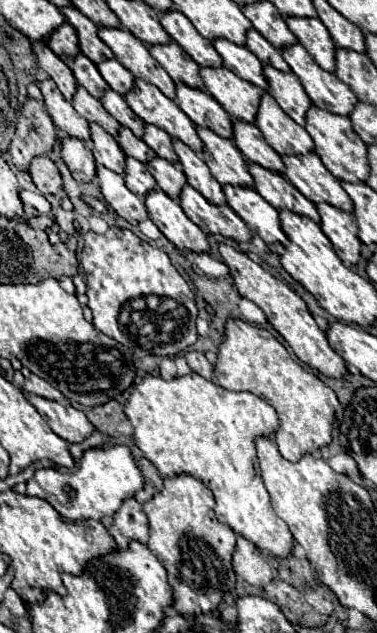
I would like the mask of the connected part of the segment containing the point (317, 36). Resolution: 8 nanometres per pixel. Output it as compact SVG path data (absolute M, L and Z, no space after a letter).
M285 18L289 30L297 36L299 44L307 48L313 60L327 72L335 70L335 44L319 18Z

